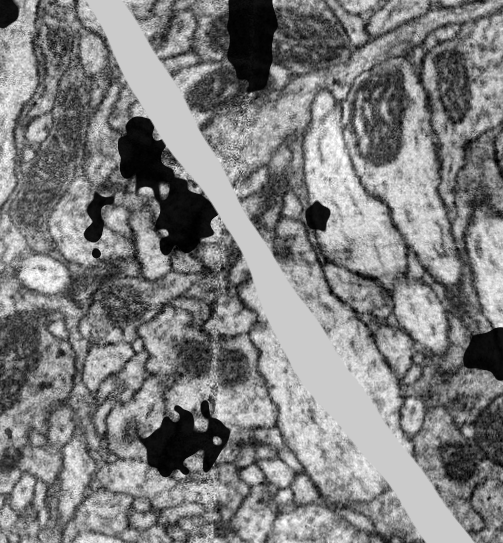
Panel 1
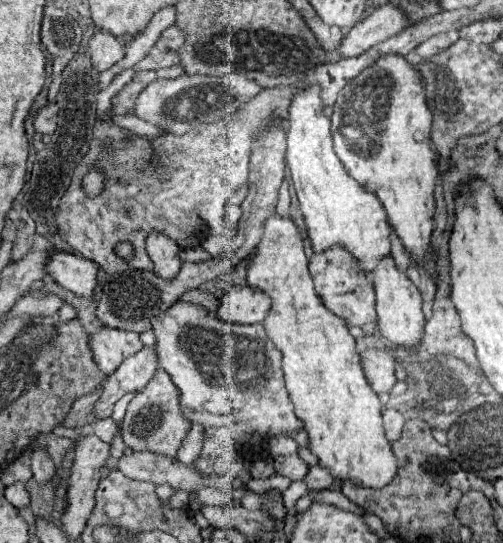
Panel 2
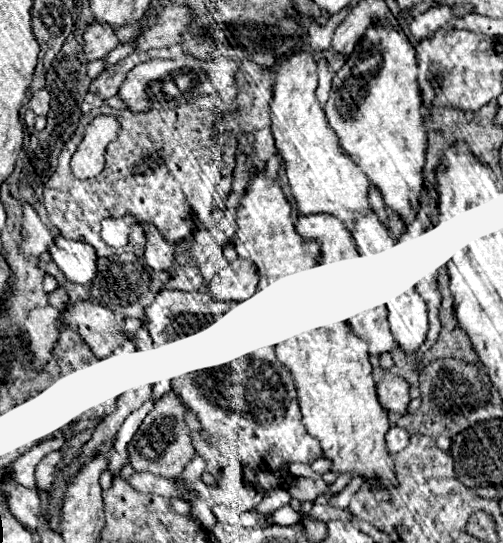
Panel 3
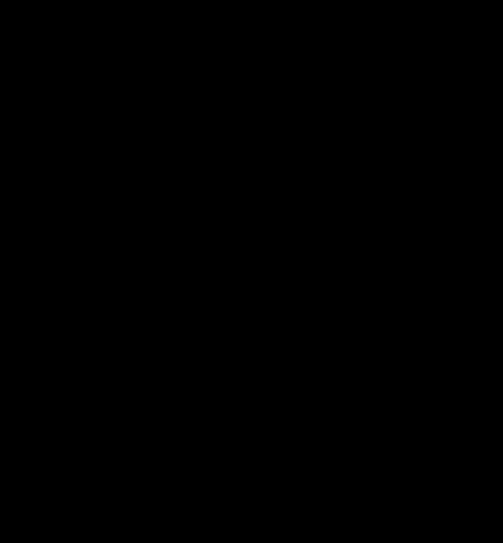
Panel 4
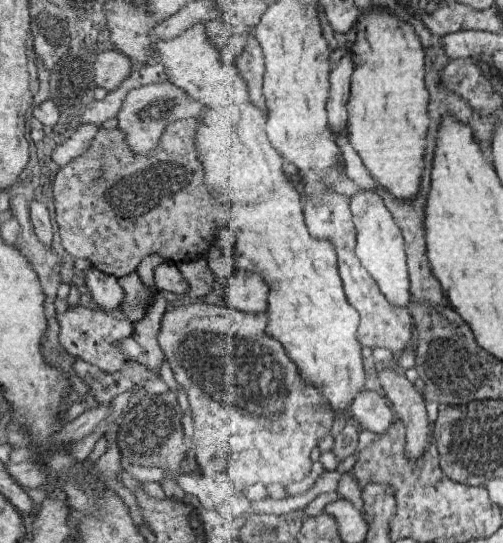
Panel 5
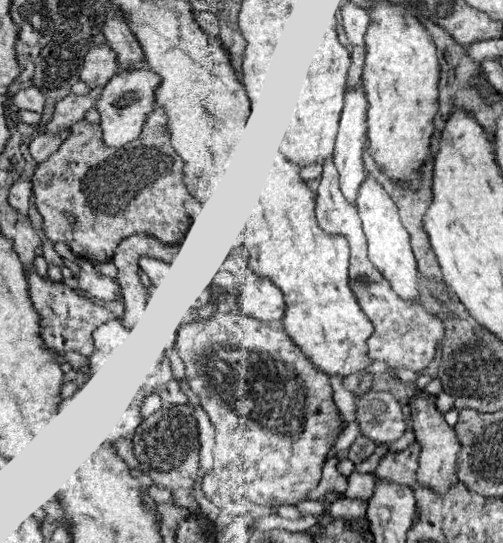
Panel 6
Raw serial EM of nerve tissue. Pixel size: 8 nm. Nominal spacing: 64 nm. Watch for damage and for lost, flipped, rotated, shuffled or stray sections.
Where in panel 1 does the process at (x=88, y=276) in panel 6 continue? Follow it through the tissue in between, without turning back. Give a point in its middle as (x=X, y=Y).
(x=41, y=273)

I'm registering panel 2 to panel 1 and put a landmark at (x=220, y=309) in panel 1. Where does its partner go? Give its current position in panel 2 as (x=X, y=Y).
(x=232, y=300)

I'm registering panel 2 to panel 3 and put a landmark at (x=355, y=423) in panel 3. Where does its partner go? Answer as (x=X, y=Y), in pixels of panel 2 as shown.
(x=344, y=402)

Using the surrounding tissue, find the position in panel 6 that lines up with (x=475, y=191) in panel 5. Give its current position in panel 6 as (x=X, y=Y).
(x=483, y=197)

